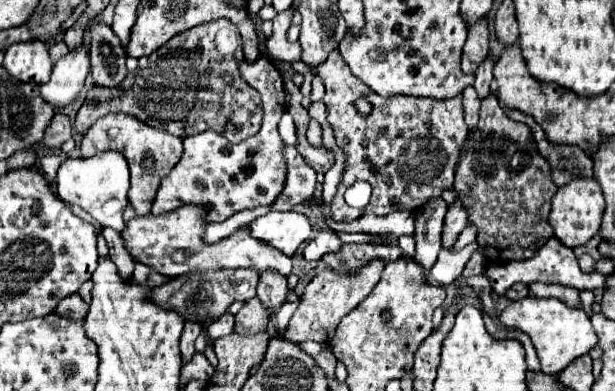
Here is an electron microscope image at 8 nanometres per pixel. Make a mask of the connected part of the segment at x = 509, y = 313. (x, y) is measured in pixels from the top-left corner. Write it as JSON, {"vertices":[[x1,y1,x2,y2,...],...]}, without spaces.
{"vertices":[[525,297,525,299,513,301,501,313,501,323,507,327,517,327,519,331,531,337,537,357,541,361,541,371,547,375,557,375,573,359,587,355,593,347,597,347,597,341,599,341,587,313,581,307,569,307,567,303,555,297,551,299]]}

